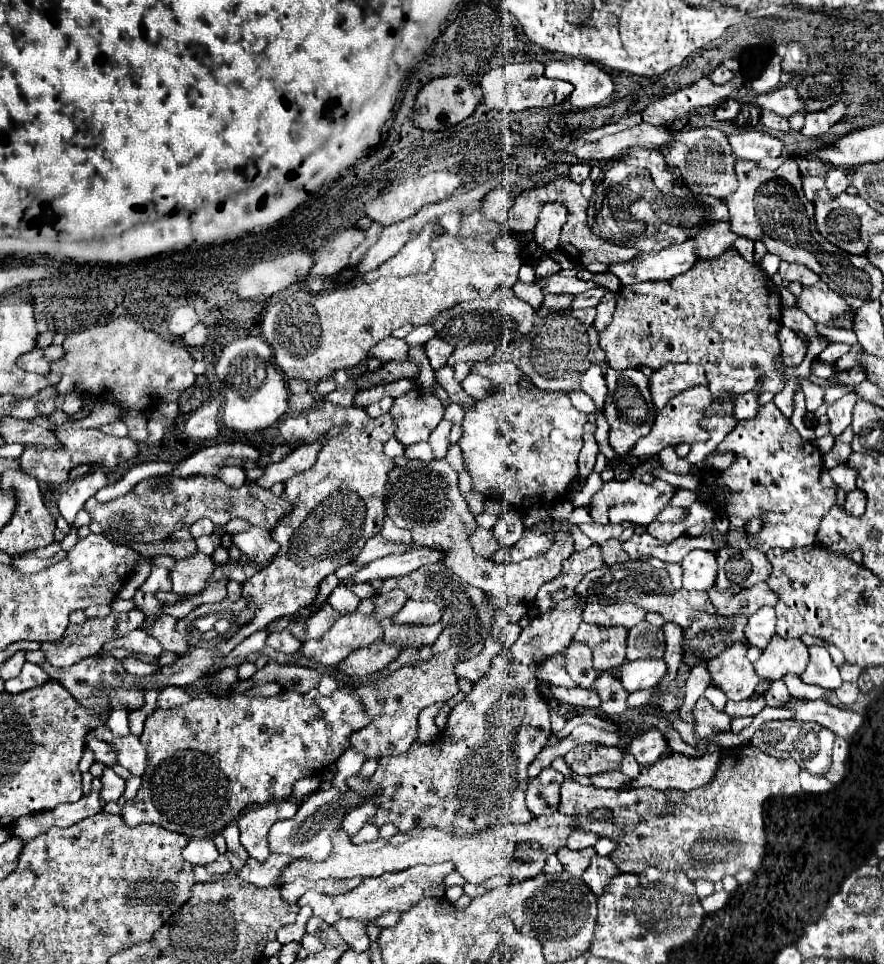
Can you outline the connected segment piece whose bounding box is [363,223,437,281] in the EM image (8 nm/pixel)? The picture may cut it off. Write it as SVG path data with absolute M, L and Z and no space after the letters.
M427 223L425 229L415 239L411 239L395 257L385 261L379 269L365 273L363 281L375 281L385 275L415 275L429 271L433 265L433 253L429 241L437 235L435 227L437 223Z

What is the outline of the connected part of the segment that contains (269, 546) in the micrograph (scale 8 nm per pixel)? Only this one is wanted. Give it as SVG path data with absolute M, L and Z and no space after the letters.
M251 527L249 531L235 533L233 545L239 547L241 553L251 557L257 565L271 561L279 553L279 545L275 541L271 541L271 537L265 529L259 529L259 527Z

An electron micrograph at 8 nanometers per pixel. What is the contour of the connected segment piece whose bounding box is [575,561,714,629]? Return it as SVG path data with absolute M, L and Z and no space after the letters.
M625 561L625 563L613 563L605 565L597 571L587 573L581 583L575 587L575 593L585 603L619 603L619 601L631 601L633 605L645 609L647 613L659 613L665 623L677 623L681 629L687 629L691 625L691 619L697 611L714 612L707 593L695 593L695 591L673 591L669 583L669 573L665 569L653 569L649 563L643 561Z

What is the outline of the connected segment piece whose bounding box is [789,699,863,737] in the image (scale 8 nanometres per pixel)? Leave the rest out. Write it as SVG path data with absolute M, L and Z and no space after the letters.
M823 699L817 701L791 701L789 707L795 713L797 721L815 721L831 729L837 737L851 737L861 725L863 717L849 709L839 709Z

